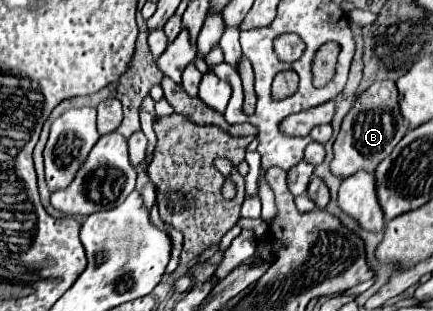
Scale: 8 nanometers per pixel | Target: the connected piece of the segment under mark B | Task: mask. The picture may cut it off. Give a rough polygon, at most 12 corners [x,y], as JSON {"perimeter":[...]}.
{"perimeter":[[394,81],[372,83],[334,141],[332,175],[374,171],[406,133]]}

